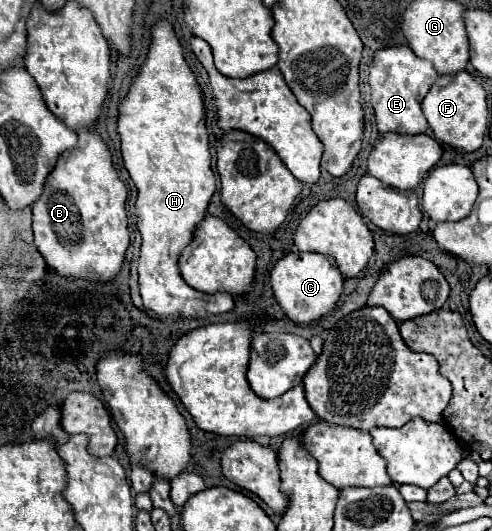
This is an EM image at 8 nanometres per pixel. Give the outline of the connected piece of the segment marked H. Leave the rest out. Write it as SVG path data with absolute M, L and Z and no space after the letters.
M166 20L156 22L152 32L152 44L148 50L148 58L142 64L130 92L120 104L118 116L118 134L122 140L122 158L124 166L138 188L136 198L136 216L138 216L138 230L142 234L142 250L138 260L138 274L140 274L140 296L142 304L158 316L168 314L182 314L186 318L206 318L212 314L222 314L232 310L234 300L226 292L218 294L204 294L188 286L178 270L178 258L182 250L190 244L194 228L206 218L208 202L216 190L214 174L210 168L210 152L208 152L208 132L204 126L204 102L200 86L188 68L182 46L172 30L172 24Z

